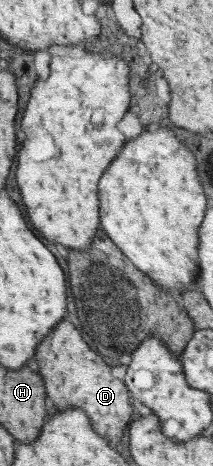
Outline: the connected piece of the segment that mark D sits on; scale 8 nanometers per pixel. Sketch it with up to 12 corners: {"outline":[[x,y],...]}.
{"outline":[[70,322],[33,366],[56,412],[79,408],[118,442],[131,395]]}

